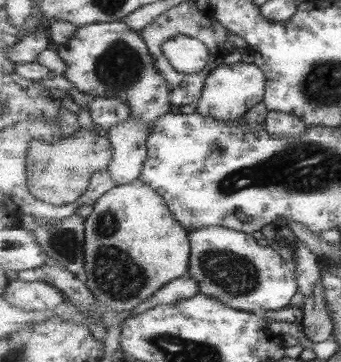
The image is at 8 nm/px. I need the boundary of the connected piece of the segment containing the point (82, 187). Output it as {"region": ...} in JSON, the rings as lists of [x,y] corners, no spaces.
{"region":[[[80,128],[78,132],[63,138],[58,142],[46,143],[42,140],[34,140],[28,150],[27,178],[28,185],[34,196],[54,205],[68,205],[78,201],[88,191],[91,185],[91,177],[96,172],[107,170],[112,162],[113,147],[109,137],[100,136],[98,128],[88,130]]]}

